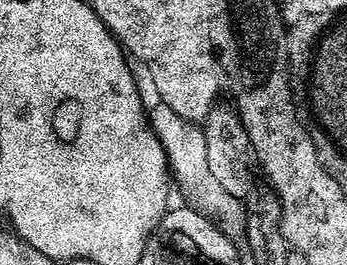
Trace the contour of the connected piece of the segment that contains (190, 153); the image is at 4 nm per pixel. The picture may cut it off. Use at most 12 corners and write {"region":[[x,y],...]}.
{"region":[[159,101],[149,123],[185,202],[229,239],[247,234],[245,202],[211,175],[203,128]]}

